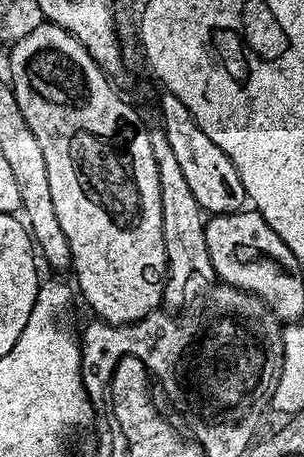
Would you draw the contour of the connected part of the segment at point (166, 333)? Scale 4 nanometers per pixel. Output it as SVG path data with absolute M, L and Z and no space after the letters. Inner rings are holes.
M151 313L139 319L137 323L115 325L93 321L86 327L86 332L81 332L80 346L82 348L82 370L90 373L94 363L102 359L102 355L124 356L126 353L133 353L144 365L145 370L150 373L166 375L166 370L172 368L172 361L183 359L180 357L184 345L188 343L190 335L194 335L198 329L209 324L205 314L198 317L185 318L181 313L174 315L162 315L163 313ZM114 333L114 335L110 335Z

